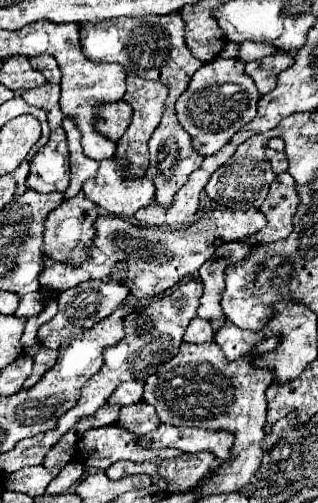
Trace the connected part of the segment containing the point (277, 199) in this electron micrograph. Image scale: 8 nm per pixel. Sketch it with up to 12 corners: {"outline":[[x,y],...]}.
{"outline":[[273,180],[263,206],[267,226],[245,242],[271,244],[293,232],[297,184]]}

